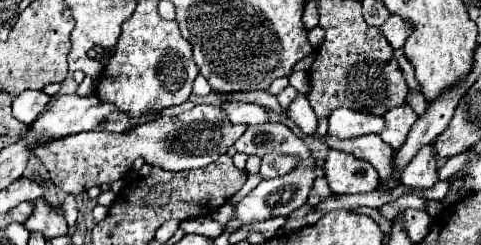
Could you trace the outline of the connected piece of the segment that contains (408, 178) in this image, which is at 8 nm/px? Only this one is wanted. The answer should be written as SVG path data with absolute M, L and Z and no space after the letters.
M428 144L424 150L420 150L408 168L404 168L404 174L400 182L414 190L426 190L432 188L438 182L438 170L436 170L436 158L434 148Z

